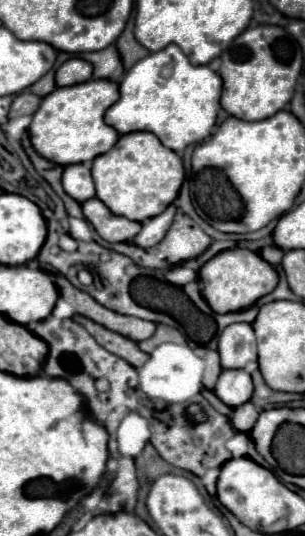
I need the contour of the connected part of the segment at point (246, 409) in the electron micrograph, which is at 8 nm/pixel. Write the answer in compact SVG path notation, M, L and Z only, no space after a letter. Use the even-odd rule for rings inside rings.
M247 401L245 405L241 405L241 407L237 407L237 409L233 411L231 425L233 425L237 431L247 433L247 431L251 431L251 427L255 425L257 417L259 417L259 411L253 407L251 401Z

